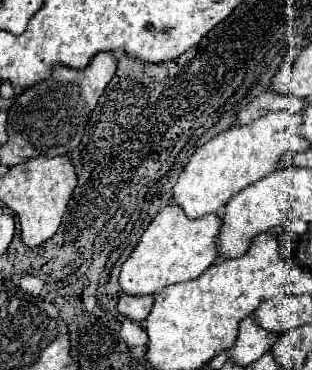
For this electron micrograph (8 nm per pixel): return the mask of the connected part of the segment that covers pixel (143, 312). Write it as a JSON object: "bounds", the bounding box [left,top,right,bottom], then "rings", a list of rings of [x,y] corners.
{"bounds":[116,294,154,322],"rings":[[[122,294],[118,298],[116,310],[120,314],[128,316],[134,322],[142,322],[148,316],[150,308],[152,308],[152,300],[154,300],[152,296],[148,298],[148,296],[126,296],[126,294]]]}

